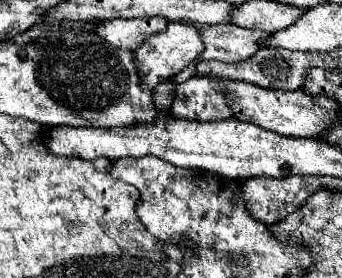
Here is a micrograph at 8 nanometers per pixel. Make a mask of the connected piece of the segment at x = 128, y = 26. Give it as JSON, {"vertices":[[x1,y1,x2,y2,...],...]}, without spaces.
{"vertices":[[139,17,139,19,111,19,103,21,95,27,95,33,111,43,113,47,135,51,139,45,167,27,167,19,163,17]]}

